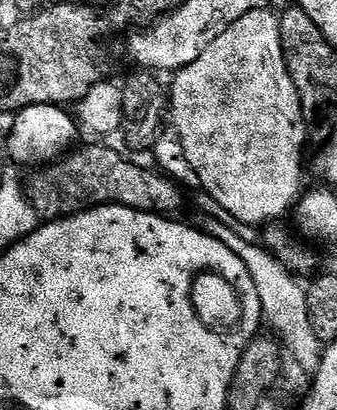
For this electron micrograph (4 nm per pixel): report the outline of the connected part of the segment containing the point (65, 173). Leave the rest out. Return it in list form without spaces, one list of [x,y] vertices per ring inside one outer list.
[[[83,146],[72,149],[57,162],[32,169],[31,179],[25,182],[27,202],[43,220],[72,218],[74,214],[83,214],[86,210],[96,210],[99,206],[124,206],[140,210],[146,214],[156,213],[160,216],[175,216],[183,206],[184,187],[158,169],[146,170],[135,162],[130,162],[123,154],[118,154],[111,146]]]

